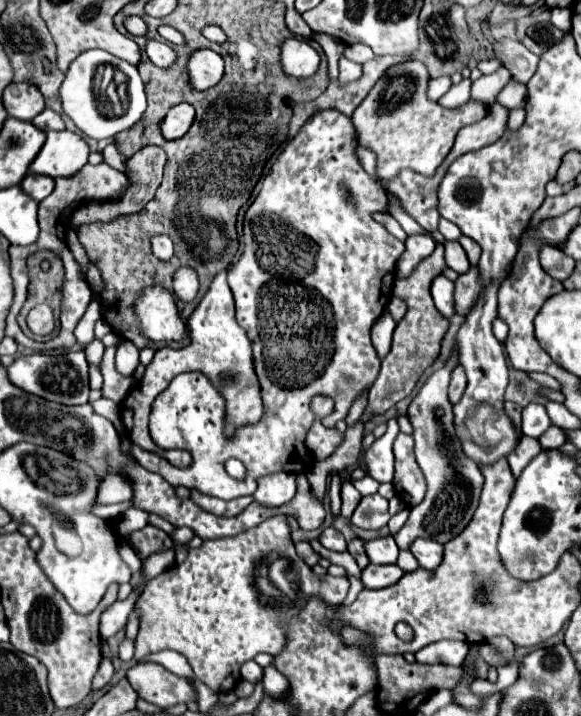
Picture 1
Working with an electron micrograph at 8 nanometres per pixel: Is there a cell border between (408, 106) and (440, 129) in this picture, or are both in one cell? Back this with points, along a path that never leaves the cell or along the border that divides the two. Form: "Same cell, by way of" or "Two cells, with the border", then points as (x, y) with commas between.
Same cell, by way of (412, 126), (438, 135)

